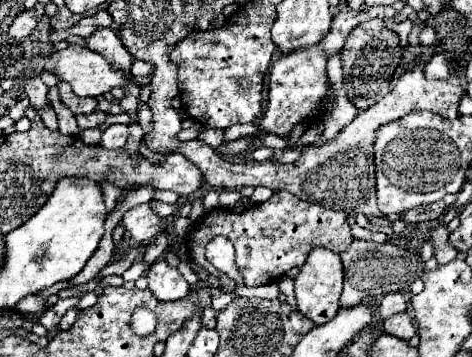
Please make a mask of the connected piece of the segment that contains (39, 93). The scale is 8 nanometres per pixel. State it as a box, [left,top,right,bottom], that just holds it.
[26,77,52,111]

